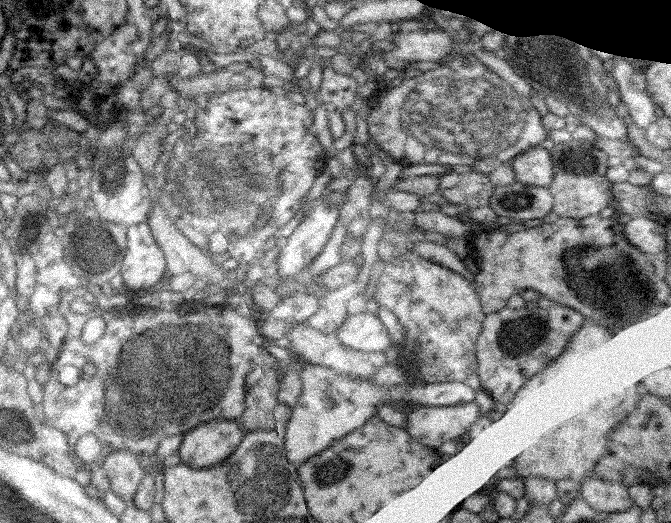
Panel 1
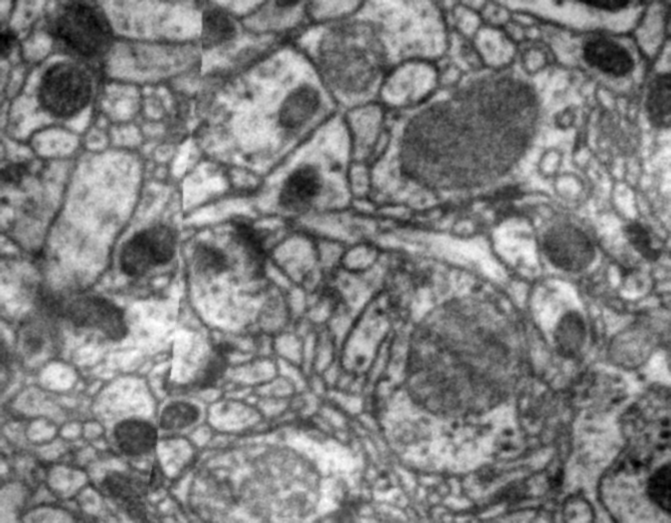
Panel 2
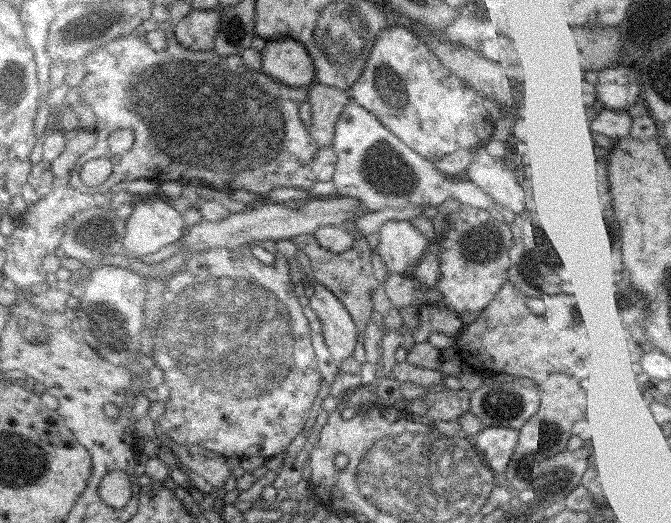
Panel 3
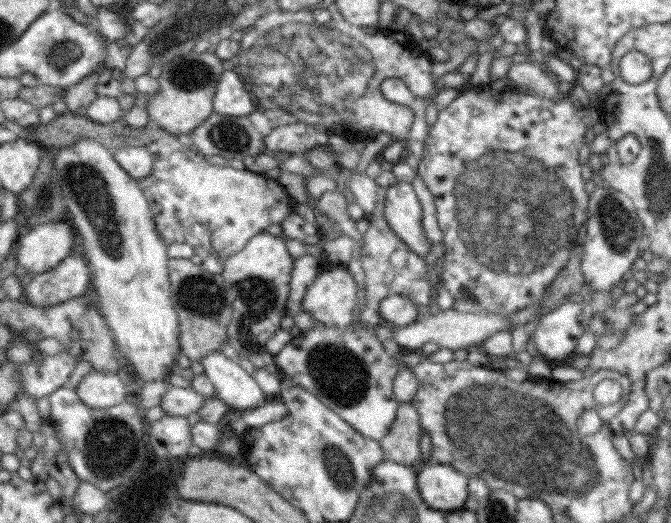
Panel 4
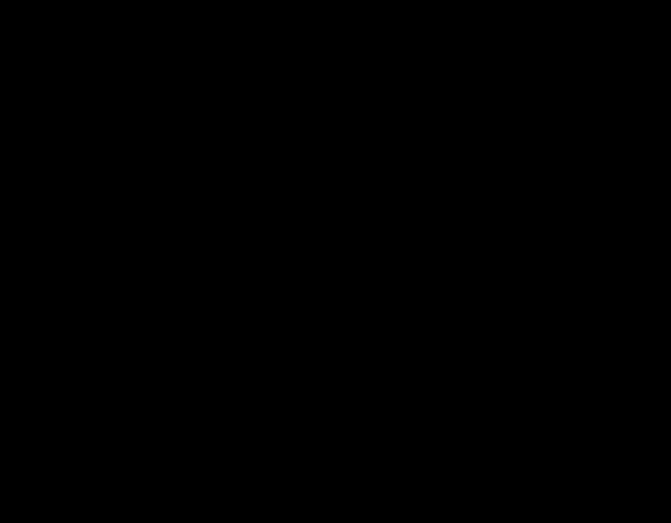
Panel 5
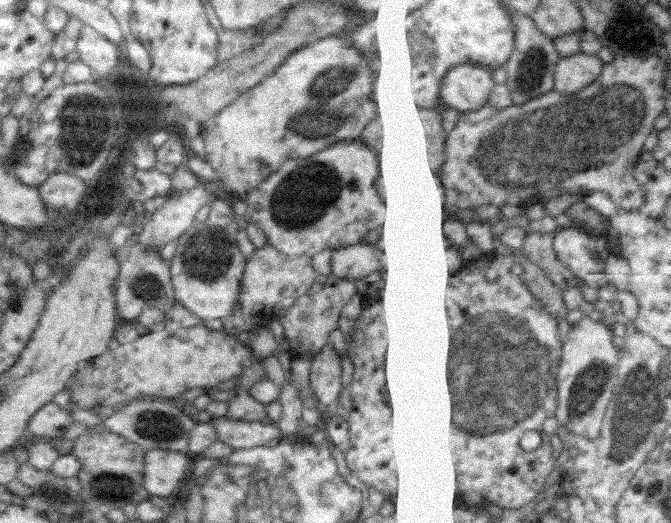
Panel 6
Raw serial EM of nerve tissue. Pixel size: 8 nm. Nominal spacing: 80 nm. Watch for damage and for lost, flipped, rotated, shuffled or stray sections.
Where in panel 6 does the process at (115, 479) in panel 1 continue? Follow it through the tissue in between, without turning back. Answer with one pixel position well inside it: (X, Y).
(576, 71)

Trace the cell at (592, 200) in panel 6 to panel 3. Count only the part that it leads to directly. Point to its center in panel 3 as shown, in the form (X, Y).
(39, 233)

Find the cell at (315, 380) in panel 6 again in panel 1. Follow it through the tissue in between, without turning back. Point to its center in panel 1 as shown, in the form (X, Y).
(310, 237)

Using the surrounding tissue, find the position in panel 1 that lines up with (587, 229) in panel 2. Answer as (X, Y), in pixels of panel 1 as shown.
(70, 260)

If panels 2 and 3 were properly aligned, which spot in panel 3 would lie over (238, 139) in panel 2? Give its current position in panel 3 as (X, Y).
(449, 125)

